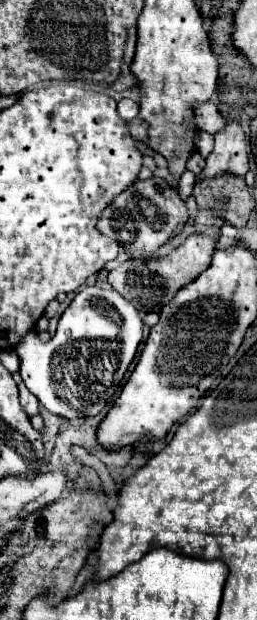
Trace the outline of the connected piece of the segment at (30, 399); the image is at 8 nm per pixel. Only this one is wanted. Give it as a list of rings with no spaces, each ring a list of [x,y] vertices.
[[[23,383],[19,385],[19,399],[21,399],[21,405],[23,405],[23,409],[27,411],[29,417],[39,413],[39,401],[37,401],[37,397]]]

